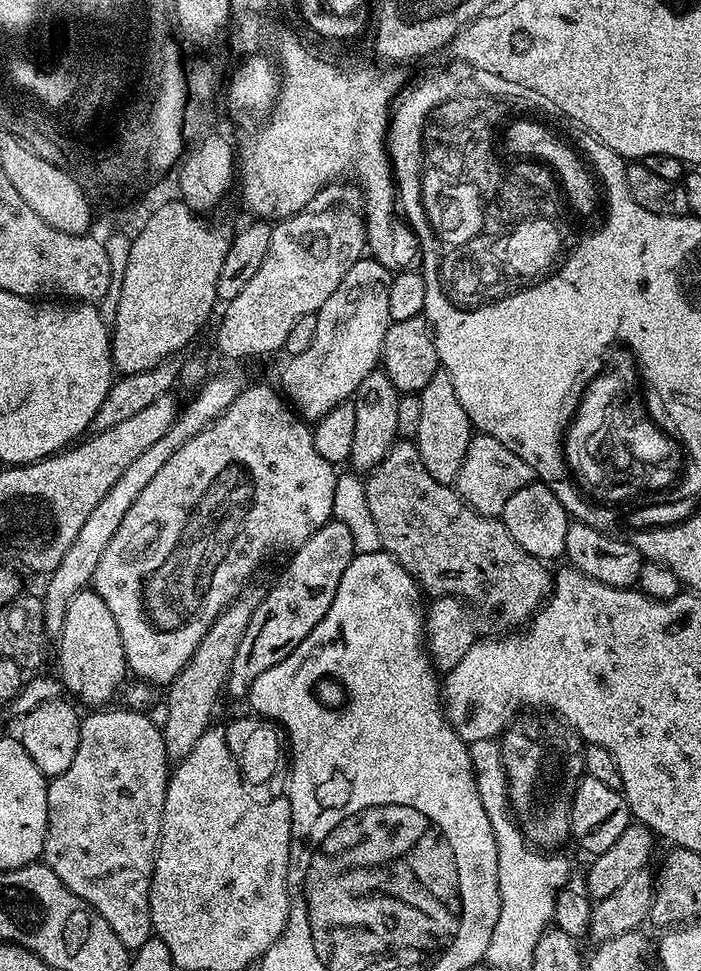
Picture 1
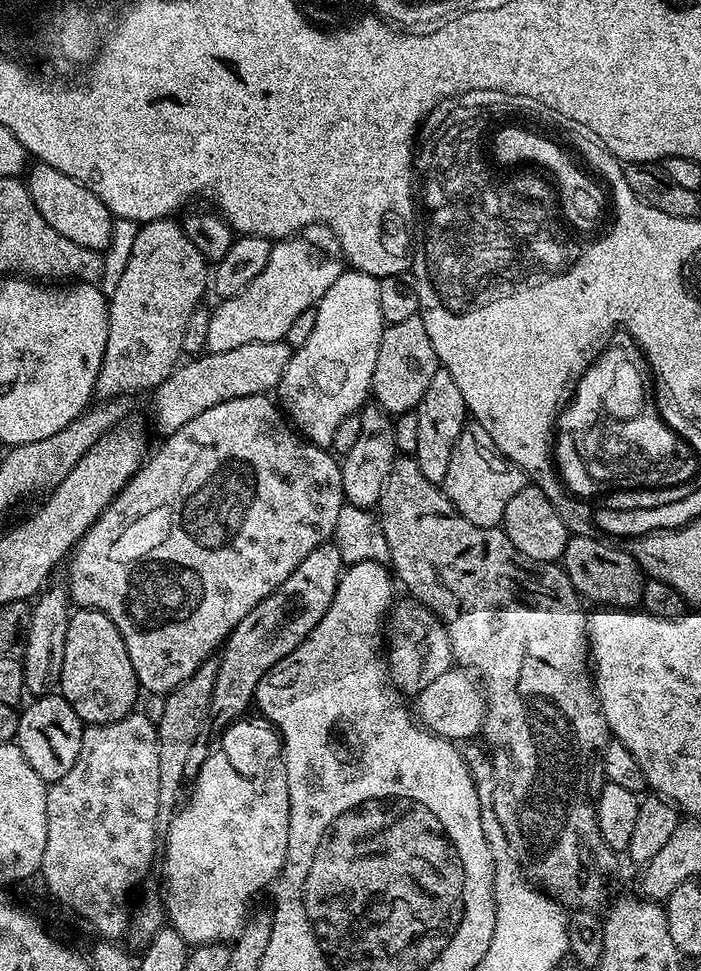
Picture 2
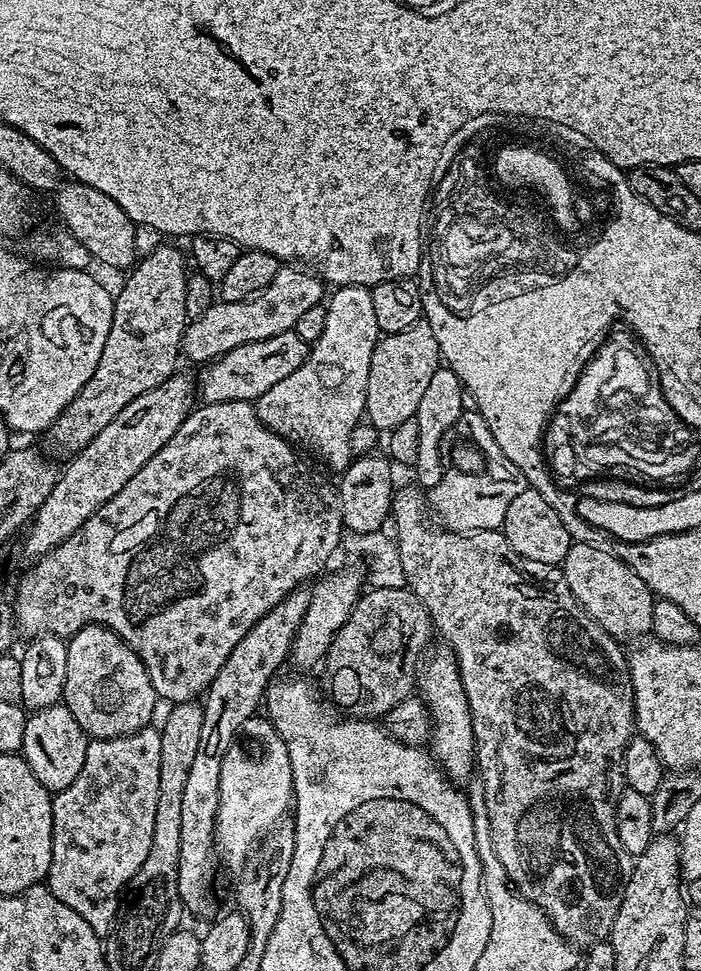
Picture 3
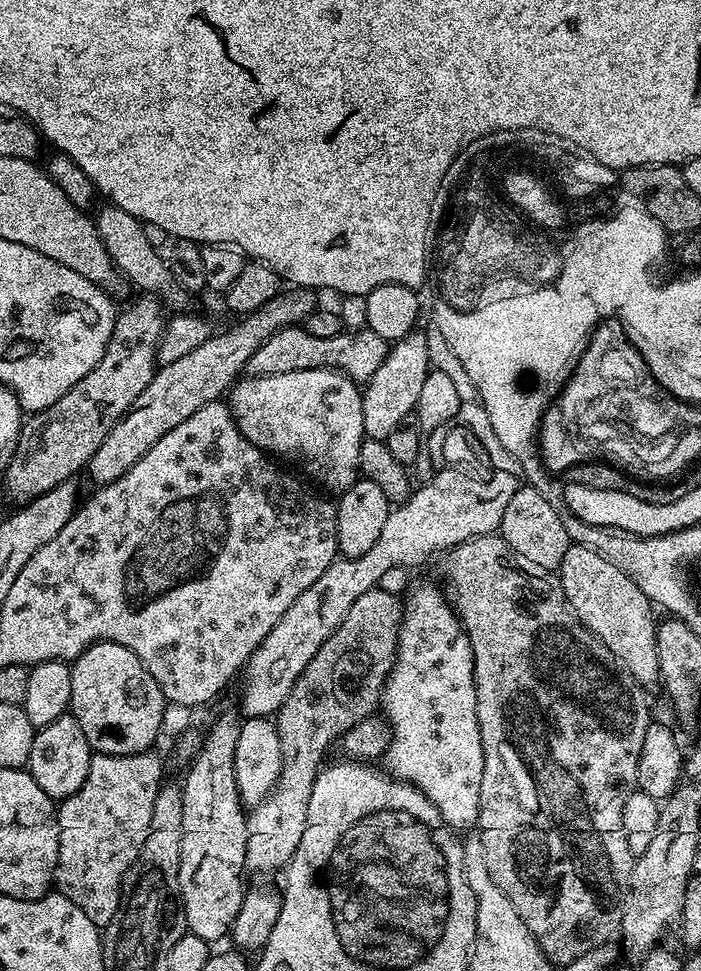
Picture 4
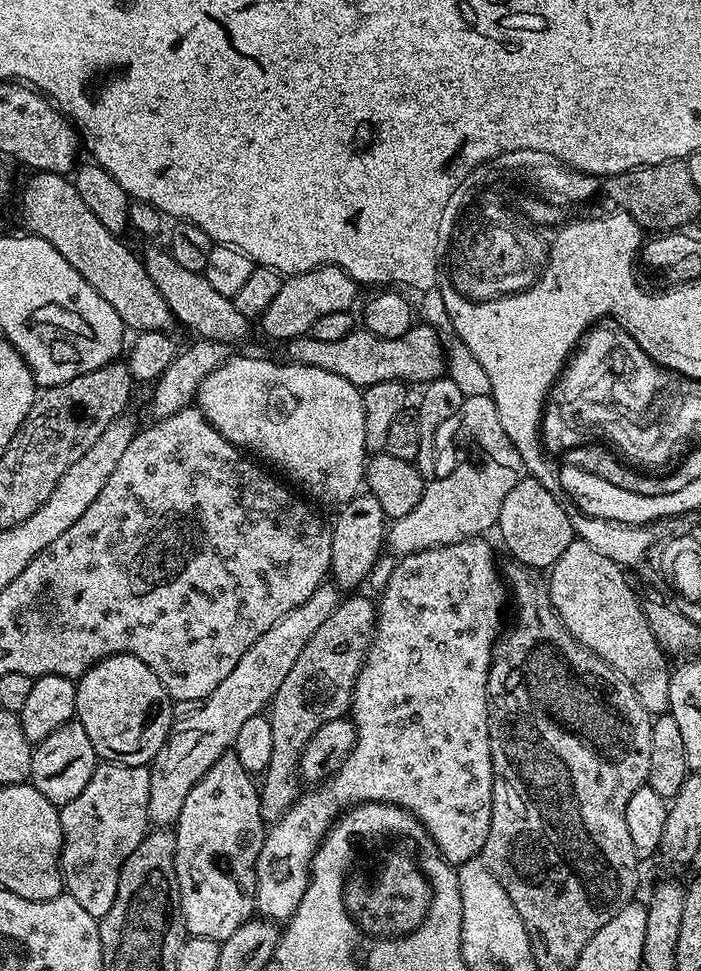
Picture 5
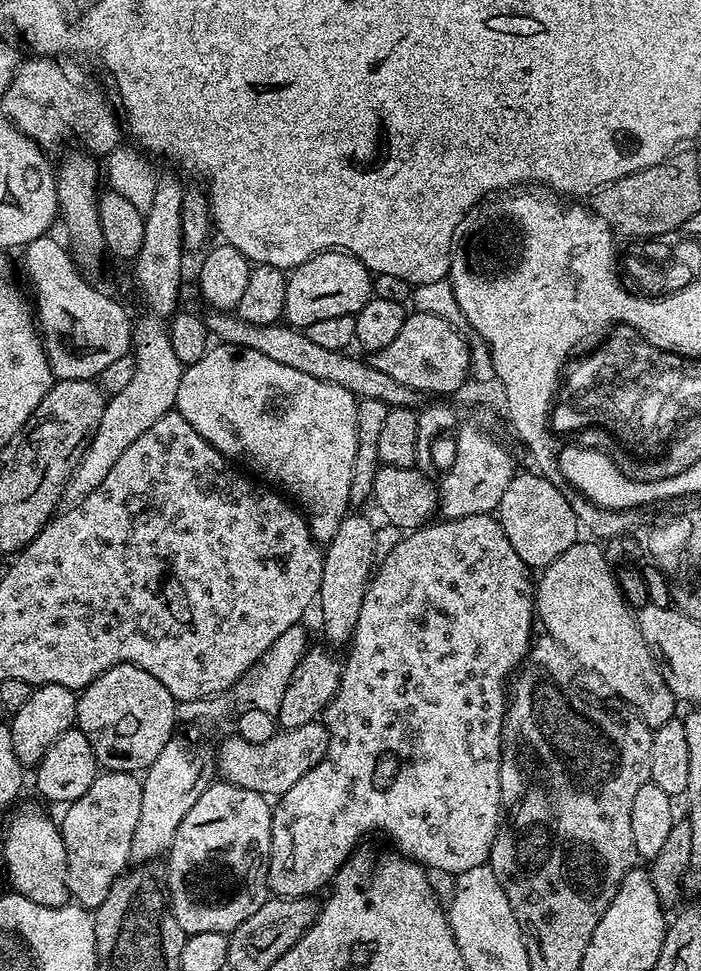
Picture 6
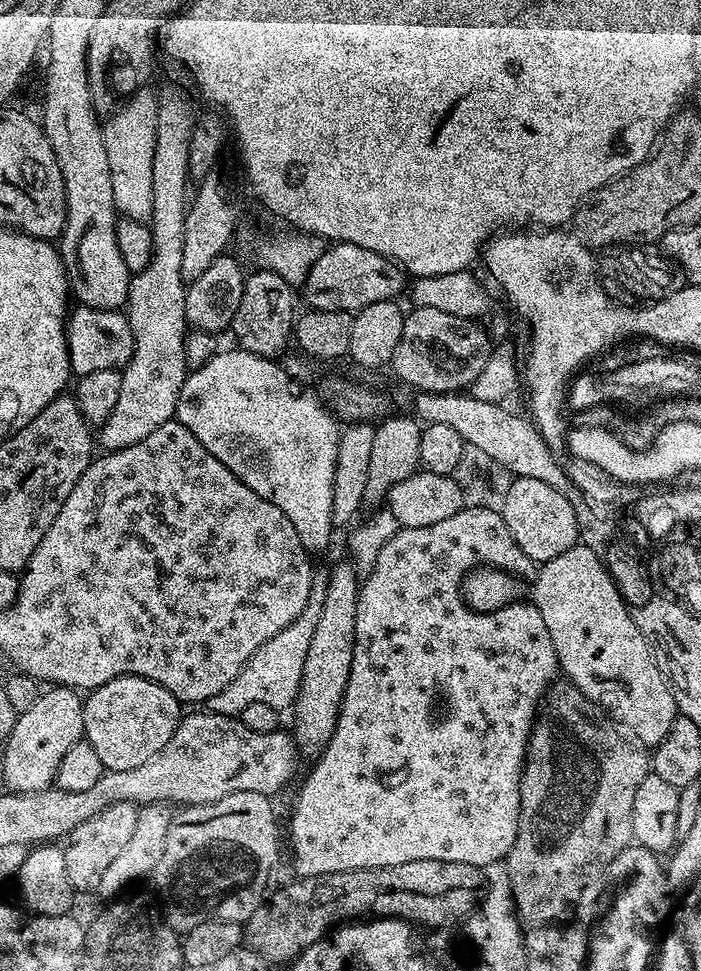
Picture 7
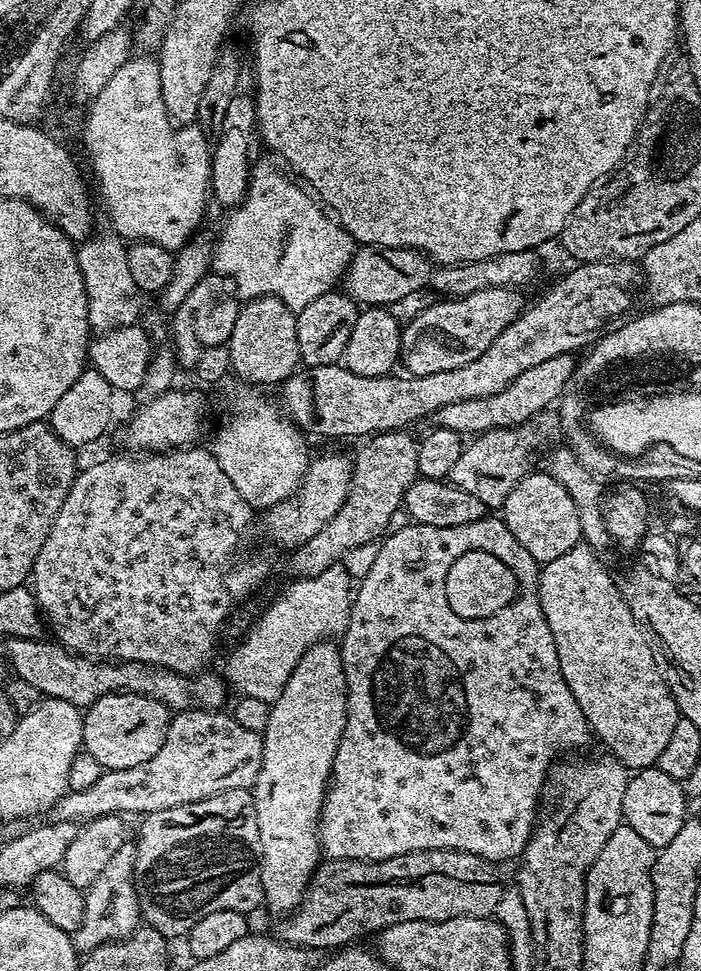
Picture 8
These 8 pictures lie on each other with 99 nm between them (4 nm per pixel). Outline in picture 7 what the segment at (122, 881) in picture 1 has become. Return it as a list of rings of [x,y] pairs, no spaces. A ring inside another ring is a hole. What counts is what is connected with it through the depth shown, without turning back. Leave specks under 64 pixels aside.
[[[114,803],[106,806],[106,810],[98,810],[94,818],[86,818],[82,826],[74,826],[72,833],[66,837],[63,850],[66,874],[70,874],[70,882],[77,893],[84,894],[105,883],[110,862],[114,862],[114,858],[126,847],[134,830],[134,822],[138,822],[137,805]]]

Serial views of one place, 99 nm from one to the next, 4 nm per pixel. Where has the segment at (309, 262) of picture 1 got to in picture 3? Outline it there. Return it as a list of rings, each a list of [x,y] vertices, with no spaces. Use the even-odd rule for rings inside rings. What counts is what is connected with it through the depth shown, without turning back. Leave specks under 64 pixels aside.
[[[280,267],[278,274],[274,274],[274,282],[270,282],[270,286],[266,286],[266,290],[257,296],[242,302],[213,302],[200,318],[189,320],[180,340],[183,359],[204,366],[234,350],[234,346],[246,346],[246,342],[262,342],[262,338],[274,338],[274,334],[293,331],[302,313],[318,306],[325,299],[324,288],[325,281],[307,267]]]

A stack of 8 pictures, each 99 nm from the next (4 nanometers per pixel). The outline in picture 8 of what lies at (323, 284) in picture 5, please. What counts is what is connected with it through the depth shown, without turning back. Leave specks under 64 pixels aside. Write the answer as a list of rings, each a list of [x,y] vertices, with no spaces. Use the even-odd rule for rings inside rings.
[[[377,244],[357,247],[352,253],[342,281],[347,295],[360,306],[389,306],[406,294],[429,287],[434,271],[433,261],[415,248],[387,248]]]

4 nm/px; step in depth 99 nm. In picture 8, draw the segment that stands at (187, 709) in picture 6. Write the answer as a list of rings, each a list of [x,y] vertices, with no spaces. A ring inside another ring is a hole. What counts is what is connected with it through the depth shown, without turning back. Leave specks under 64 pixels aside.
[[[343,563],[322,570],[322,574],[302,576],[281,594],[264,612],[260,624],[248,632],[248,637],[228,656],[228,665],[222,669],[233,693],[241,697],[258,698],[271,705],[282,694],[298,658],[310,650],[310,646],[343,633],[352,612],[354,581]]]

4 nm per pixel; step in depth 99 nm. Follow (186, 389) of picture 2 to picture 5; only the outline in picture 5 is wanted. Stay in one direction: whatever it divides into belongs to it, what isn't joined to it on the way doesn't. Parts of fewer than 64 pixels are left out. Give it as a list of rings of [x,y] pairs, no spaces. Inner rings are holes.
[[[423,322],[413,323],[412,328],[398,338],[380,340],[367,330],[353,330],[346,338],[338,338],[338,342],[318,342],[311,334],[298,336],[287,341],[286,348],[289,358],[296,363],[293,365],[338,374],[361,390],[391,380],[423,386],[445,375],[448,366],[444,341],[435,329]]]

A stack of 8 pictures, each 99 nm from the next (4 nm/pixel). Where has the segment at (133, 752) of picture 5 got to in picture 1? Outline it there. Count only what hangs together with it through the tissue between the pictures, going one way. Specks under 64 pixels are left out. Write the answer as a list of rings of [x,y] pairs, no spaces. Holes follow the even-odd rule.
[[[85,590],[76,595],[66,610],[66,622],[58,637],[60,649],[56,660],[60,663],[58,679],[65,689],[68,688],[88,706],[104,706],[112,695],[121,691],[129,675],[126,654],[122,650],[122,634],[118,634],[118,622],[110,614],[110,606],[102,602],[98,593]]]

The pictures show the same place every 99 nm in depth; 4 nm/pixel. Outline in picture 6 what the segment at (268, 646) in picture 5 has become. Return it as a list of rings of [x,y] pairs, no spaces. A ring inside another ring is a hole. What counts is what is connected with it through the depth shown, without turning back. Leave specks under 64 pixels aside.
[[[173,735],[172,740],[162,746],[162,754],[158,754],[158,758],[154,758],[152,765],[143,773],[142,811],[138,814],[134,842],[130,842],[133,861],[152,862],[167,853],[174,842],[174,834],[178,834],[178,826],[182,826],[182,818],[186,818],[194,802],[202,798],[217,775],[213,753],[191,744],[180,735]]]

